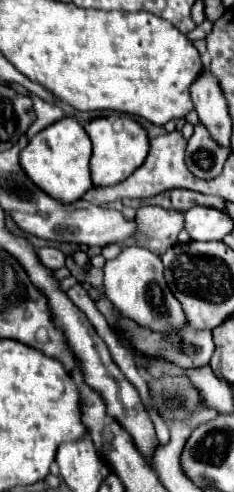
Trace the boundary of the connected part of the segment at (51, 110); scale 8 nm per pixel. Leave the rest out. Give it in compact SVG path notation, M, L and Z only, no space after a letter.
M30 95L30 97L32 97L32 101L34 101L36 119L34 119L34 123L30 125L30 129L26 131L26 137L28 137L28 139L32 139L38 131L46 129L48 125L52 125L54 121L58 121L58 119L64 117L64 111L62 111L60 107L54 107L52 103L46 103L46 101L38 99L36 95Z

